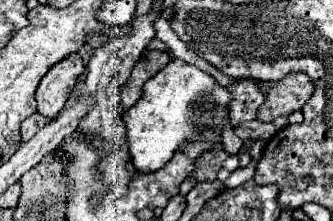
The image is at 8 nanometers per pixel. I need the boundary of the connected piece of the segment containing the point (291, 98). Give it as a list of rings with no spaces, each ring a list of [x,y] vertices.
[[[305,73],[287,75],[281,81],[261,83],[265,103],[259,107],[259,121],[273,121],[277,117],[287,117],[293,111],[299,111],[305,101],[313,95],[313,81]]]

